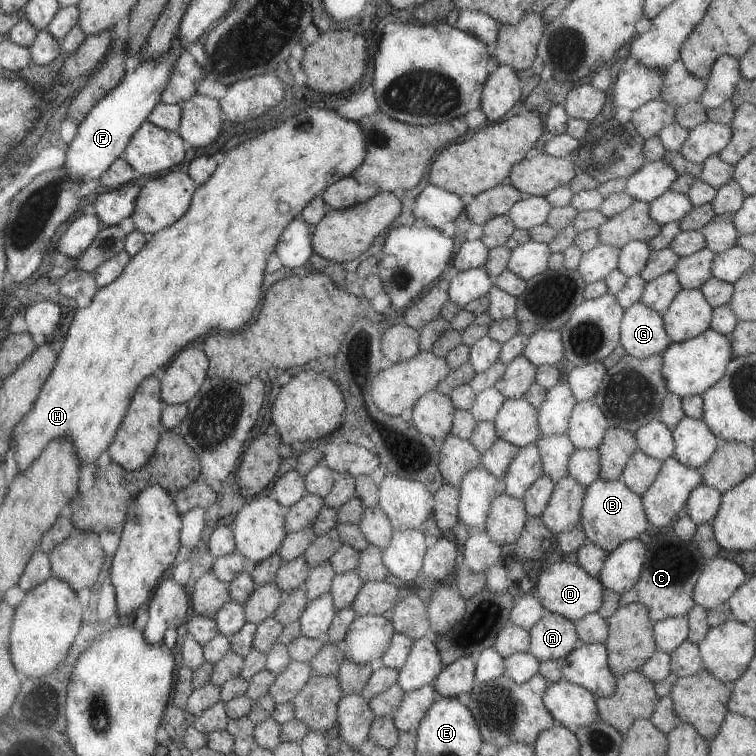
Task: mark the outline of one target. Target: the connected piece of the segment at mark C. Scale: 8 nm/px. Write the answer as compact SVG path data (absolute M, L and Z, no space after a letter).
M647 522L647 528L637 536L637 539L645 546L643 547L645 548L645 558L643 566L641 567L641 574L639 574L637 582L629 588L628 591L619 595L618 603L620 606L631 603L642 604L642 606L646 608L648 618L652 623L669 617L683 617L691 610L691 607L694 605L692 599L693 585L701 569L704 567L703 556L699 550L697 550L693 539L686 541L679 540L679 538L673 534L672 526L672 522L669 522L664 528L657 528Z

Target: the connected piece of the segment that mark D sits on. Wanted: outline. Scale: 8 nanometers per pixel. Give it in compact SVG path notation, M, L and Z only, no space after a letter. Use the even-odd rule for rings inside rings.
M559 560L553 564L542 565L540 572L534 583L530 593L536 597L541 606L553 614L563 616L569 620L579 620L583 616L596 613L601 608L603 587L598 578L589 576L585 570L581 570L579 566L573 562Z

